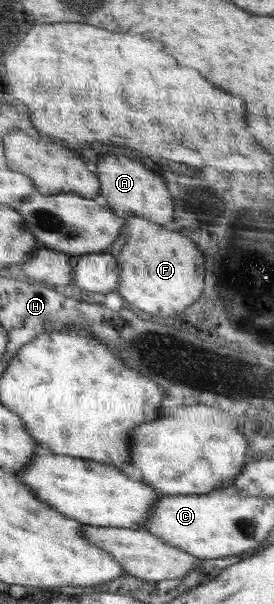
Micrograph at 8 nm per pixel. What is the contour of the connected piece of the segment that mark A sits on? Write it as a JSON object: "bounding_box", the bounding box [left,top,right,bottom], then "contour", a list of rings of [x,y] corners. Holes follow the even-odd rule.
{"bounding_box":[98,156,174,224],"contour":[[[106,156],[102,160],[98,160],[98,174],[100,178],[100,186],[102,186],[102,196],[106,198],[106,202],[110,204],[110,208],[116,209],[134,216],[134,214],[156,224],[166,224],[174,218],[174,204],[172,204],[172,196],[164,186],[164,180],[160,176],[156,176],[152,170],[146,170],[142,164],[132,162],[126,156]],[[120,206],[128,206],[132,212],[120,208]]]}

